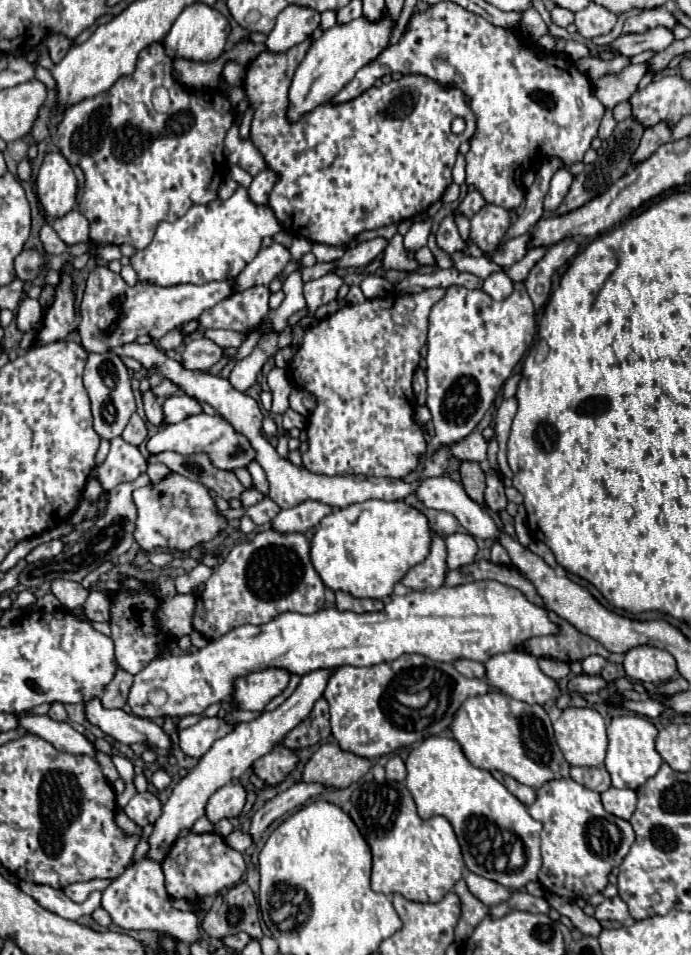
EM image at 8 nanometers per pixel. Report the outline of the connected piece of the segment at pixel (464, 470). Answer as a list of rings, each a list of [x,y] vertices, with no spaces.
[[[462,462],[460,464],[462,486],[468,496],[480,504],[484,504],[484,472],[478,462]]]

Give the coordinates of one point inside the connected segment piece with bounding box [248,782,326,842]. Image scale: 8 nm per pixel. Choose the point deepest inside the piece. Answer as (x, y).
(297, 795)

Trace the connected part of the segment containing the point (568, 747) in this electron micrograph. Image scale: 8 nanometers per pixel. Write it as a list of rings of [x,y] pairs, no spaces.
[[[566,708],[554,722],[556,742],[570,766],[600,766],[606,756],[606,724],[598,710]]]

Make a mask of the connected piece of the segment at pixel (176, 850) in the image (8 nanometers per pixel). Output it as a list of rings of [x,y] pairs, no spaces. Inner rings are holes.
[[[188,834],[174,842],[168,856],[162,860],[165,874],[165,888],[172,898],[196,900],[216,896],[220,890],[234,886],[242,880],[246,864],[240,852],[232,850],[222,836],[210,834]]]

